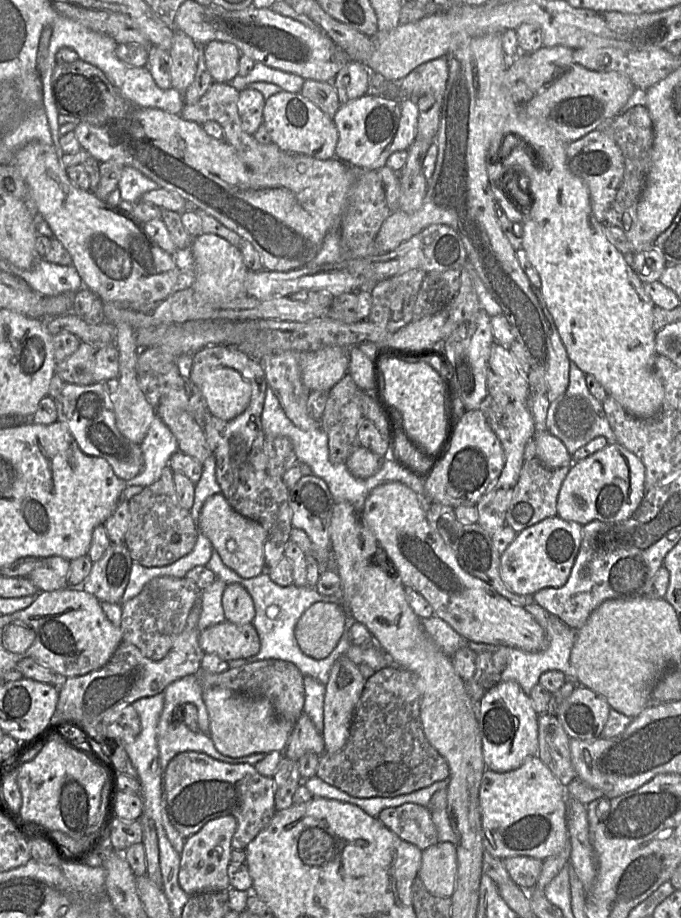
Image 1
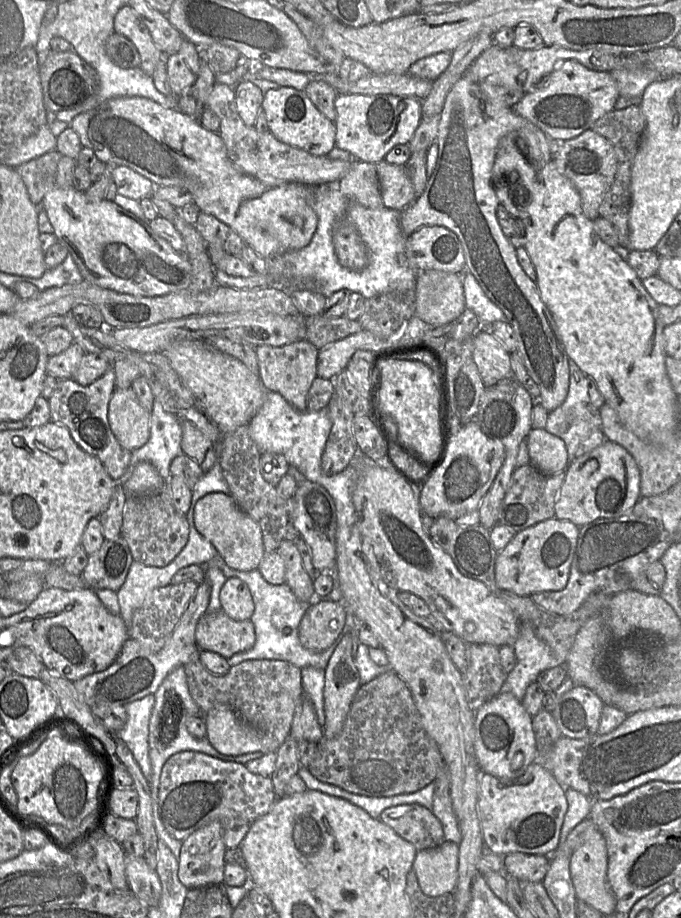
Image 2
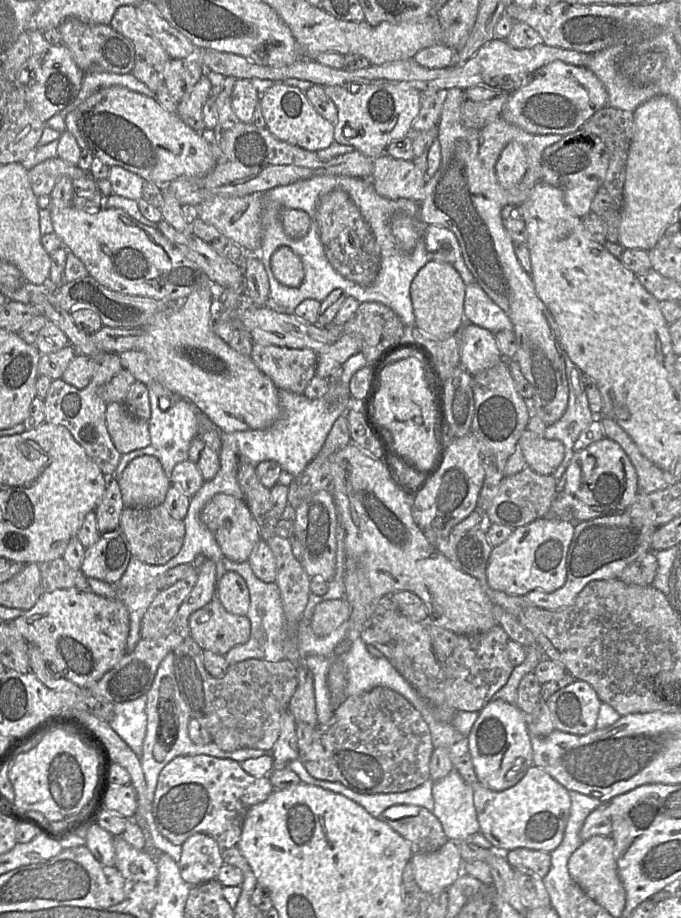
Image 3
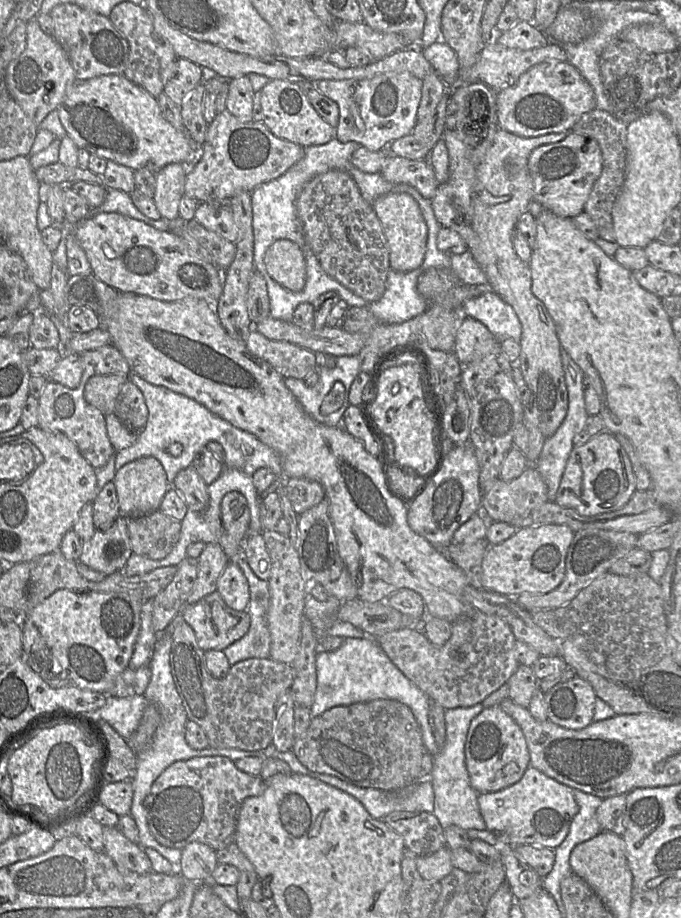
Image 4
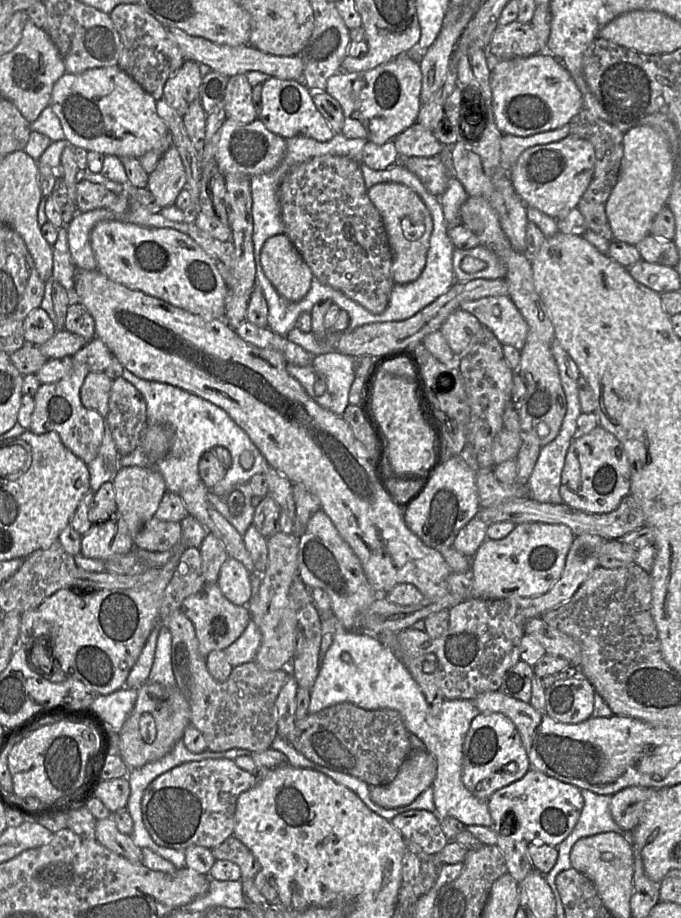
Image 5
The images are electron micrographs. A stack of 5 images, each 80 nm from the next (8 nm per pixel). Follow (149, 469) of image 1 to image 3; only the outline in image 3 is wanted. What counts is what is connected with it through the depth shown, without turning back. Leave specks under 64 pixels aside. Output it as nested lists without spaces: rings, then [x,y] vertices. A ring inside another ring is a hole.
[[[149,388],[148,390],[151,407],[151,416],[148,421],[150,444],[144,448],[121,455],[121,459],[114,473],[116,480],[132,460],[144,455],[150,455],[159,460],[166,477],[170,481],[174,467],[178,463],[188,459],[190,443],[200,434],[200,414],[202,413],[192,402],[177,395],[173,395],[169,397],[171,401],[170,407],[167,410],[162,410],[159,399],[166,396],[159,397],[154,391],[151,391]]]

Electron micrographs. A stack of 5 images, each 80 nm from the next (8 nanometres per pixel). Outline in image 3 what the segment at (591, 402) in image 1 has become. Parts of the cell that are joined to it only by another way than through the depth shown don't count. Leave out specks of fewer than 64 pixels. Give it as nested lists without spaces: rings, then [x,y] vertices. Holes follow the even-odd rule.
[[[564,353],[566,377],[568,382],[568,402],[562,417],[551,425],[547,425],[544,438],[559,440],[564,445],[564,458],[551,474],[559,480],[568,467],[574,454],[574,443],[580,433],[597,417],[589,408],[584,388],[584,374]]]

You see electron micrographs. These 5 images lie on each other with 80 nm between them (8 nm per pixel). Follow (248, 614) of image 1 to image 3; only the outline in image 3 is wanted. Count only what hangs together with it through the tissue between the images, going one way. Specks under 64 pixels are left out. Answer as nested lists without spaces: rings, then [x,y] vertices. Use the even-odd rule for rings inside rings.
[[[225,571],[218,580],[216,597],[231,614],[246,616],[250,606],[250,595],[244,578],[235,571]]]

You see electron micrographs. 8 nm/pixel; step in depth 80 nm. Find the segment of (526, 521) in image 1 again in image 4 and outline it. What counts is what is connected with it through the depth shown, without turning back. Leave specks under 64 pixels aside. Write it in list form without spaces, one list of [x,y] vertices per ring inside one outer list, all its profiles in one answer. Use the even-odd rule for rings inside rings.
[[[529,465],[522,474],[510,481],[495,479],[488,491],[484,491],[481,509],[491,522],[510,523],[515,517],[527,517],[535,508],[548,501],[547,486],[534,465]]]

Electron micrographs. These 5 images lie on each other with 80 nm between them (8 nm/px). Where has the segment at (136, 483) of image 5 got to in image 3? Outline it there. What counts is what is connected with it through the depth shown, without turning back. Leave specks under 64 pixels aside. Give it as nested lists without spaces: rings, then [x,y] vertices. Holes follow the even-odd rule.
[[[150,455],[132,460],[117,482],[125,507],[132,508],[161,505],[171,486],[159,460]]]

